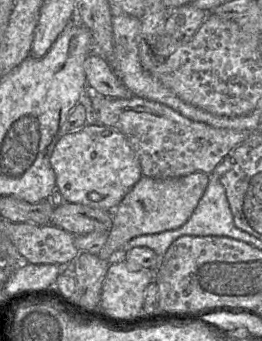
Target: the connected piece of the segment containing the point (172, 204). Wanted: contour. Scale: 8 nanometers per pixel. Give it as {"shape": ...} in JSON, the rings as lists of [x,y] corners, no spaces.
{"shape":[[[195,172],[182,177],[156,179],[142,176],[113,210],[113,224],[97,256],[111,262],[122,254],[122,247],[134,237],[174,230],[184,225],[202,198],[210,175]]]}

